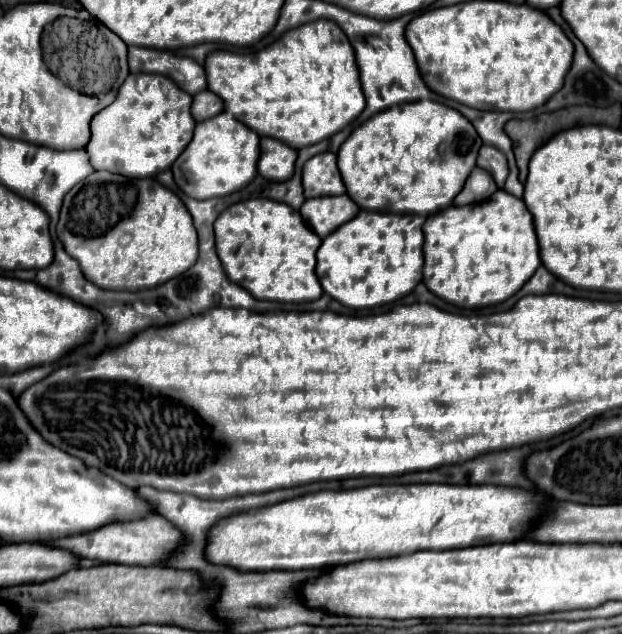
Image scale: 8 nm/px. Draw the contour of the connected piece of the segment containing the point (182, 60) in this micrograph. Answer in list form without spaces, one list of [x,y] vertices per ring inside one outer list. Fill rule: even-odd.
[[[129,46],[129,70],[133,74],[149,72],[171,76],[171,80],[191,96],[207,88],[203,66],[199,66],[193,58],[175,56],[173,52],[167,50]]]

